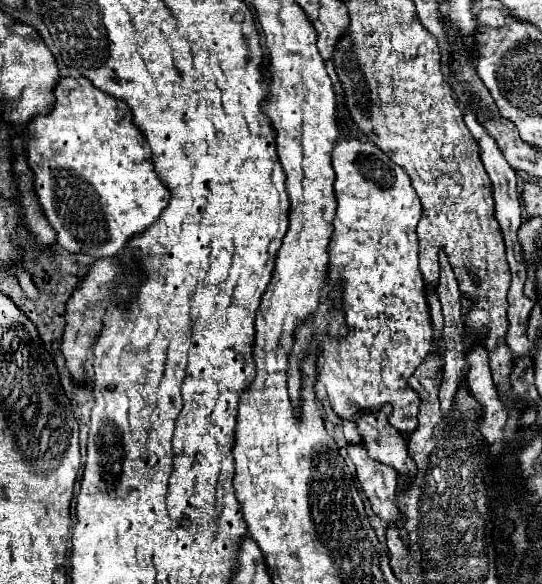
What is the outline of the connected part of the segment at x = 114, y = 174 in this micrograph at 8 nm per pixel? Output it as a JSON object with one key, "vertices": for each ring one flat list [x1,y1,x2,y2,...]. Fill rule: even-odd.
{"vertices":[[62,78,56,88,54,88,54,106,50,108,48,114,42,114,42,116,34,116,30,122,28,122,28,132,30,132,30,140,26,142,26,152,28,152,28,166,30,170,34,172,34,192,36,192,36,198,38,198,38,204,42,206,44,210,44,216,48,218,50,226,56,230,56,240,62,248,66,248,68,252,80,252,80,254,88,254,92,258,108,258,108,256,116,256,126,244,128,240,134,236,134,234,140,234,144,232,158,216,160,212,168,206,168,200,170,200,170,192,168,188,160,182,160,178,156,176,154,168,152,168,152,152,150,152,150,146,148,142,144,140,142,132,134,126,132,122,132,112,130,108,122,102,122,100,116,100,112,96,108,96,106,92,98,90,96,86,90,84,90,80,86,78]]}

